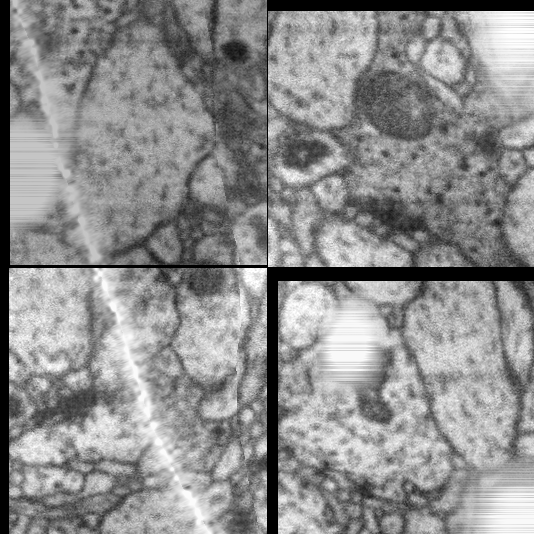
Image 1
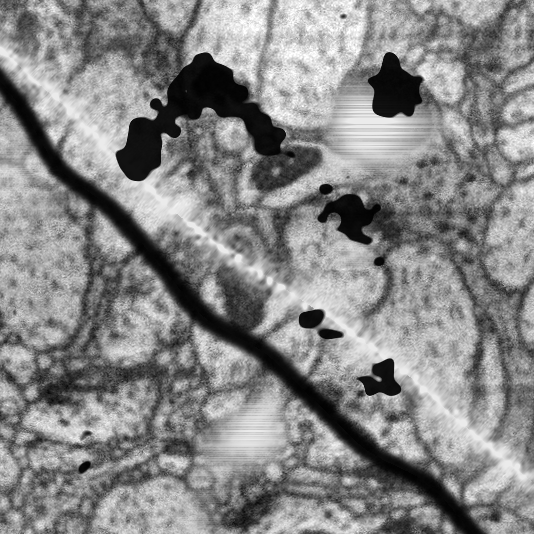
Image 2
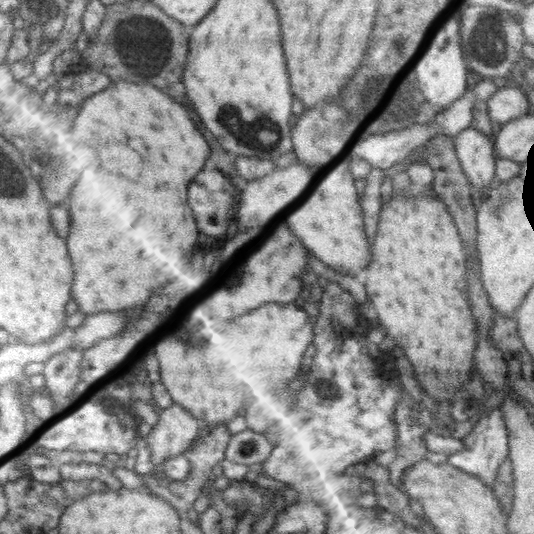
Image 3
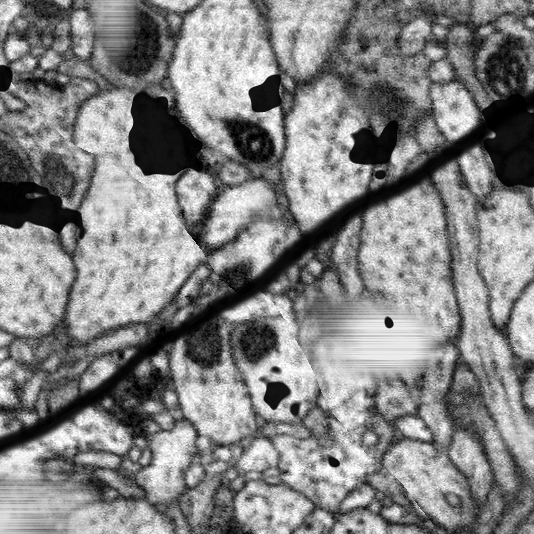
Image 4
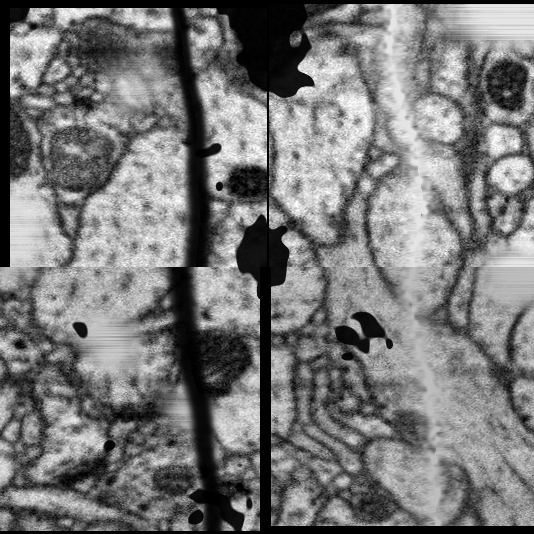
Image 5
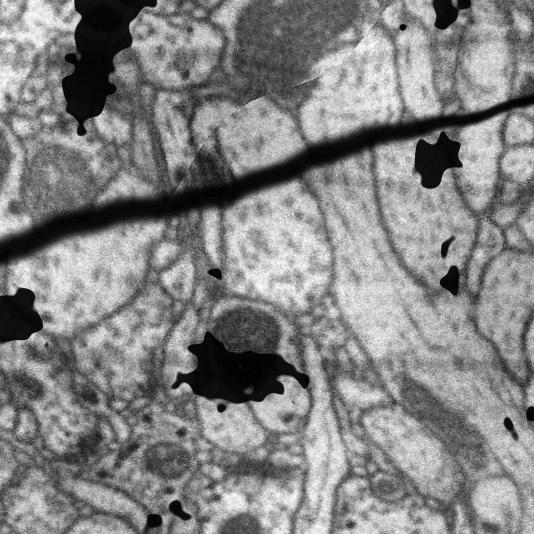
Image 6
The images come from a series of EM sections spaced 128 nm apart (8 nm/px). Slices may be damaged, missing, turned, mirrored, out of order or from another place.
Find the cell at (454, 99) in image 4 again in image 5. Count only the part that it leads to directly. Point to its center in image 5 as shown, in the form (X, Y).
(444, 120)

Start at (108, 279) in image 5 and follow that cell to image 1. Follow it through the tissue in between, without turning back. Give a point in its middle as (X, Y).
(143, 128)

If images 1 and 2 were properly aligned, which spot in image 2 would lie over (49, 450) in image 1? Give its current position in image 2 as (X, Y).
(54, 425)

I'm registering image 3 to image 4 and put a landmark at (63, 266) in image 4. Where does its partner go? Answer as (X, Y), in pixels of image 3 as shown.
(55, 250)

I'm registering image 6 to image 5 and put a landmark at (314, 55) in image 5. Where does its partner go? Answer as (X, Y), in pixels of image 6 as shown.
(352, 64)

